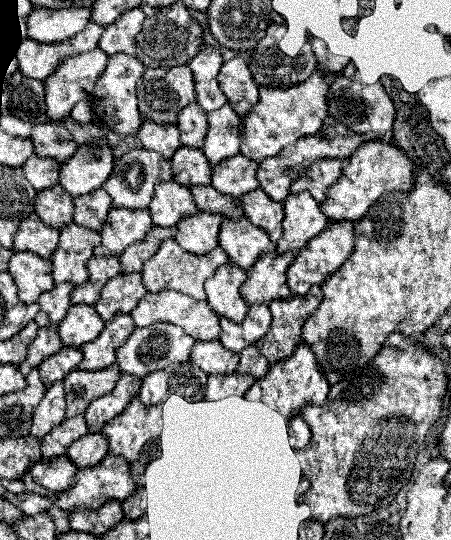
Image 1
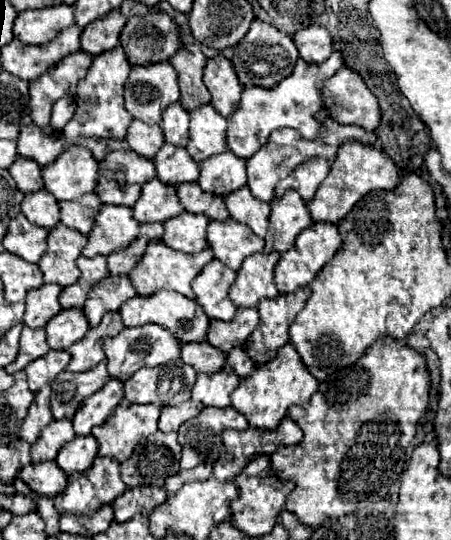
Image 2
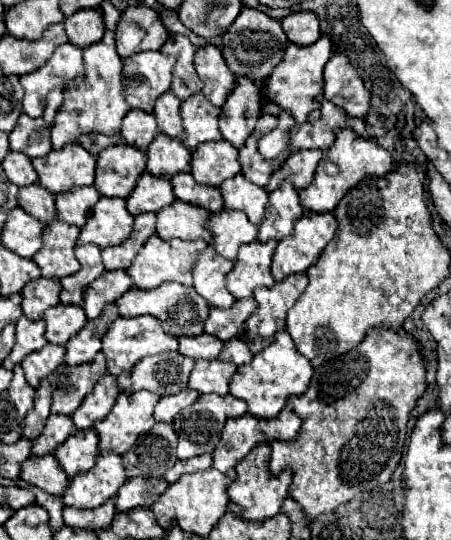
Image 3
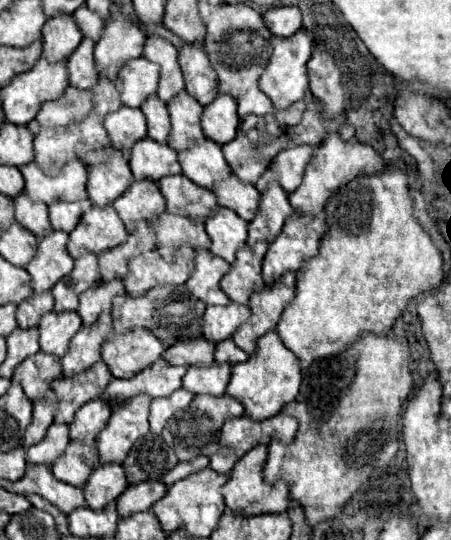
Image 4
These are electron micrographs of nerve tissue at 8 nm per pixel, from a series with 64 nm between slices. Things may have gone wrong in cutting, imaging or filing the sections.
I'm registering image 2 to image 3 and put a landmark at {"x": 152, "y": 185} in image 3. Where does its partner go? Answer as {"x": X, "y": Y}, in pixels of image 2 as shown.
{"x": 159, "y": 198}

